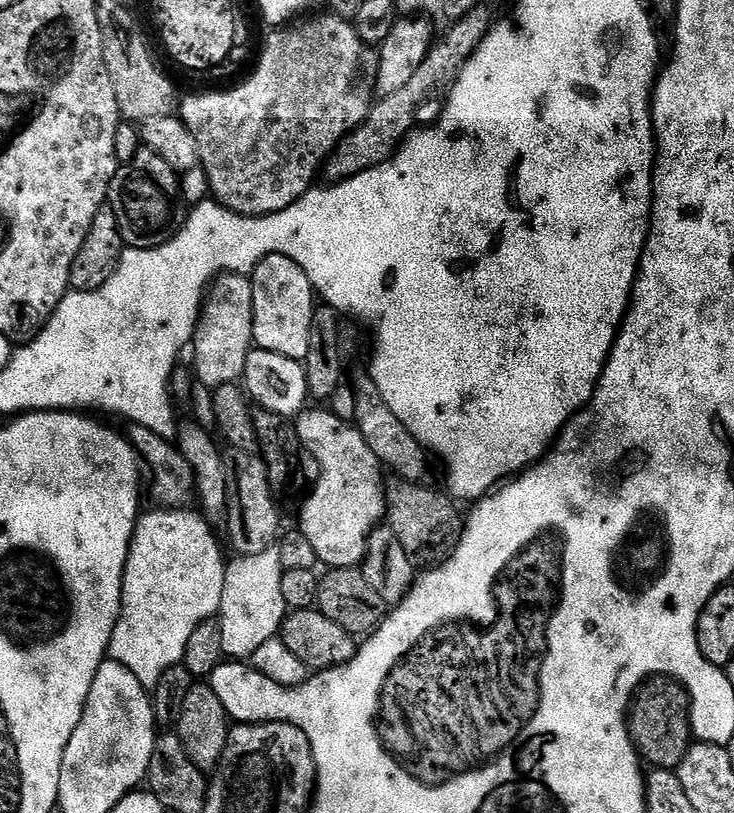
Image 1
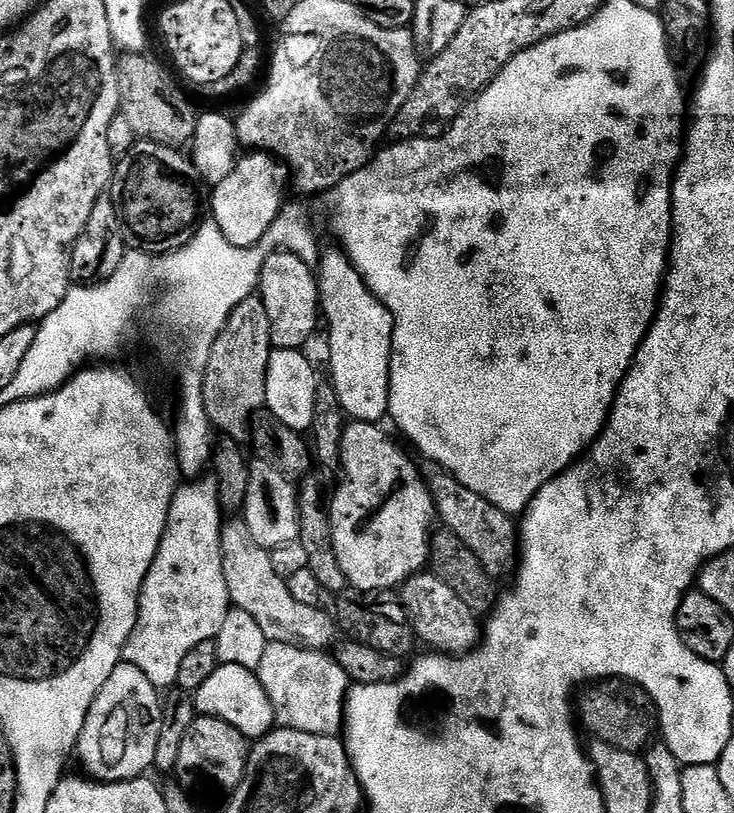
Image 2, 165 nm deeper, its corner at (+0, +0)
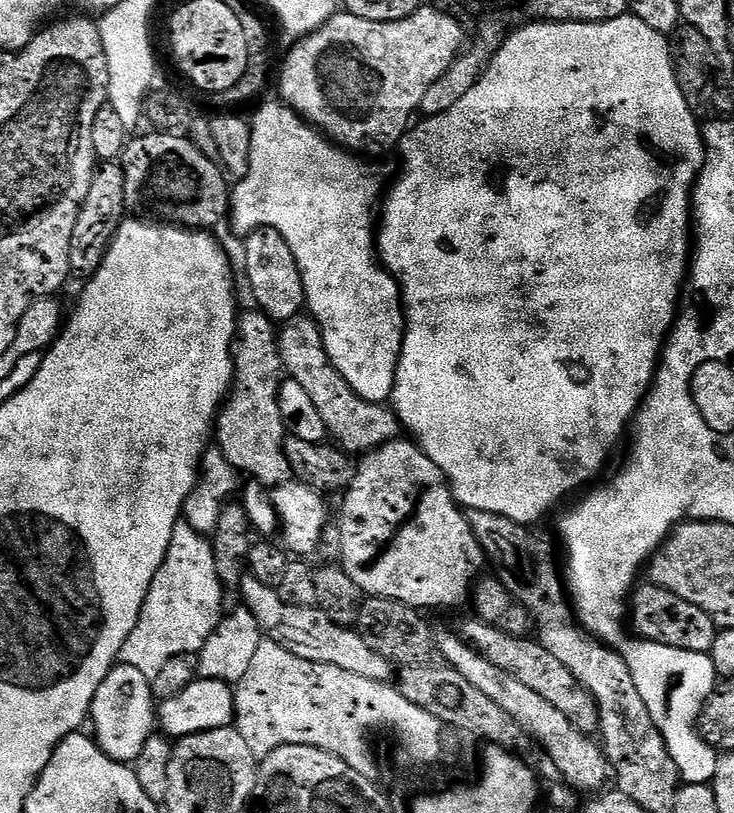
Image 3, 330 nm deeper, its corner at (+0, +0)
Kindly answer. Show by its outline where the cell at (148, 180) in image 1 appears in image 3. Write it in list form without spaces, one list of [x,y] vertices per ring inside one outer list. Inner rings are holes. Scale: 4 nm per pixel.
[[[148,130],[137,140],[136,137],[129,139],[122,167],[126,180],[124,207],[129,213],[193,230],[215,229],[229,215],[229,177],[217,161],[206,158],[206,154],[186,138]]]

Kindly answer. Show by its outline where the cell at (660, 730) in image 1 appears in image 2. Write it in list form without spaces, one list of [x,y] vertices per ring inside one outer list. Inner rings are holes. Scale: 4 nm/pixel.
[[[609,678],[589,683],[578,696],[578,720],[582,728],[584,723],[584,728],[593,736],[593,741],[609,744],[618,750],[639,753],[645,747],[644,740],[653,739],[653,705],[644,689],[637,688],[630,680]]]

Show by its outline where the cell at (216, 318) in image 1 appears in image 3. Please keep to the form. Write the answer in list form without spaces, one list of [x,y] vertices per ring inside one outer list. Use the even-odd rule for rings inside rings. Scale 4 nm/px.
[[[251,310],[239,317],[238,339],[234,344],[234,371],[232,387],[214,421],[214,436],[218,446],[224,451],[224,457],[232,463],[237,473],[243,474],[249,480],[257,480],[271,490],[278,485],[293,479],[290,462],[284,453],[286,429],[282,411],[279,409],[279,390],[282,383],[284,363],[280,357],[280,342],[278,328],[266,313]]]

